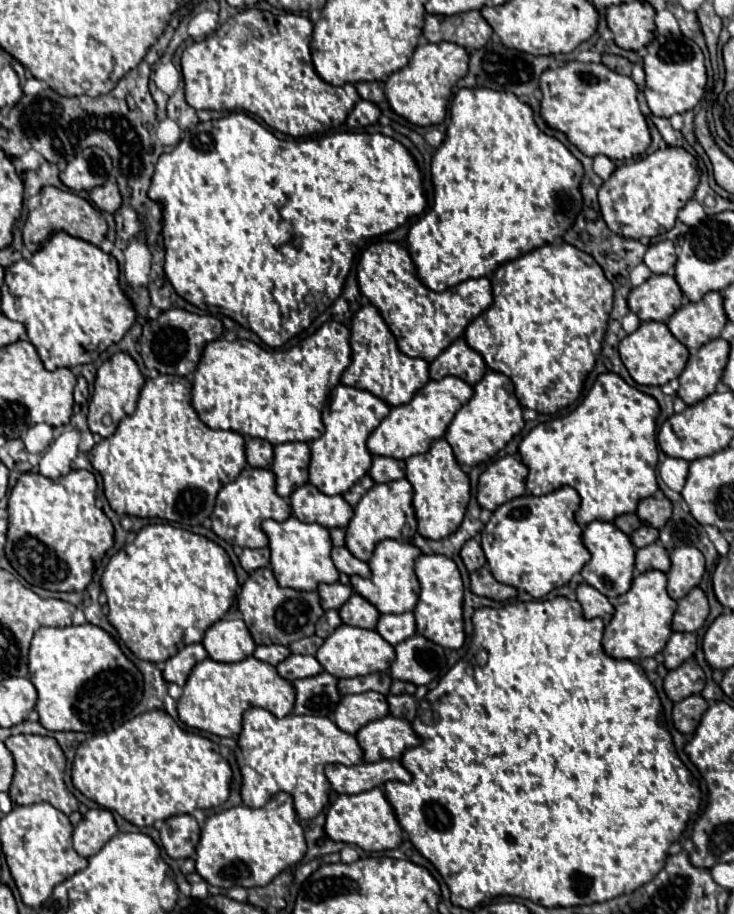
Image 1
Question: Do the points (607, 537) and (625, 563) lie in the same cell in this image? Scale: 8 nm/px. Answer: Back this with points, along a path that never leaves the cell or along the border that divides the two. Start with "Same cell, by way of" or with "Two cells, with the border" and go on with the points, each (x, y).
Same cell, by way of (608, 544), (622, 558)

